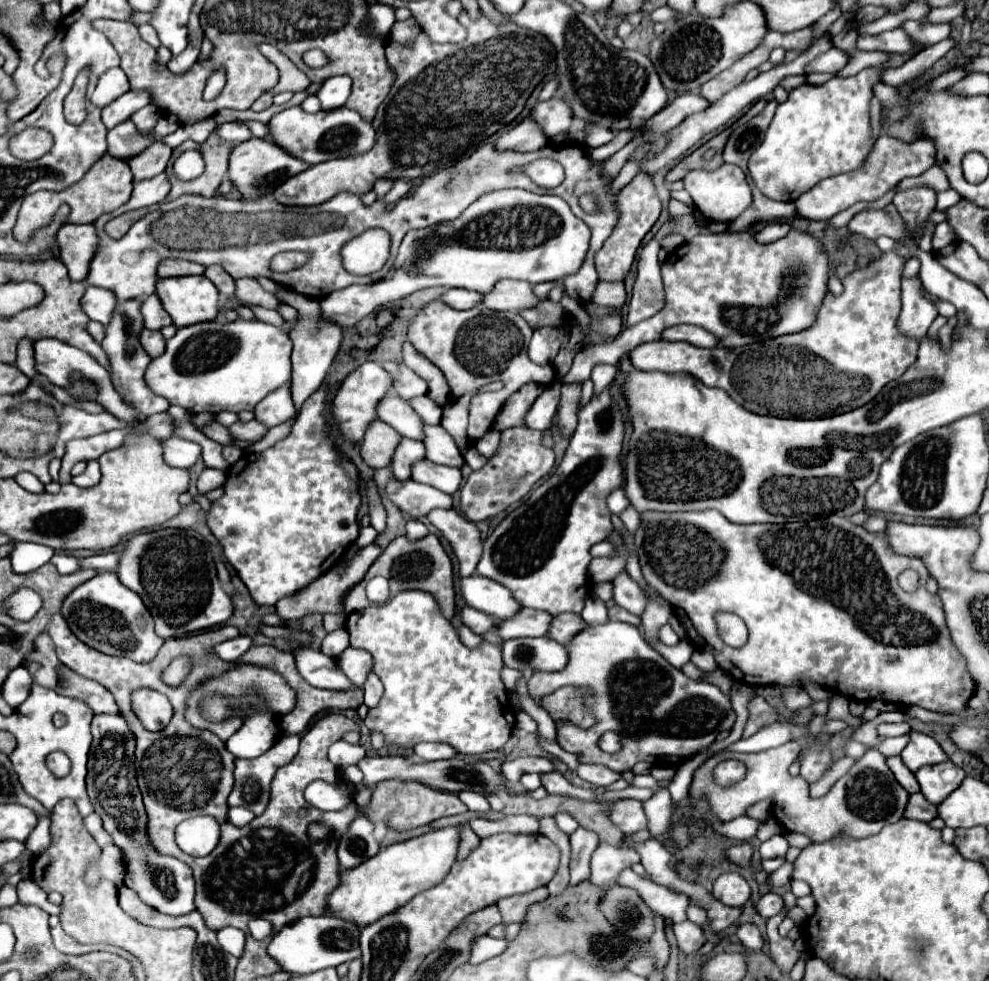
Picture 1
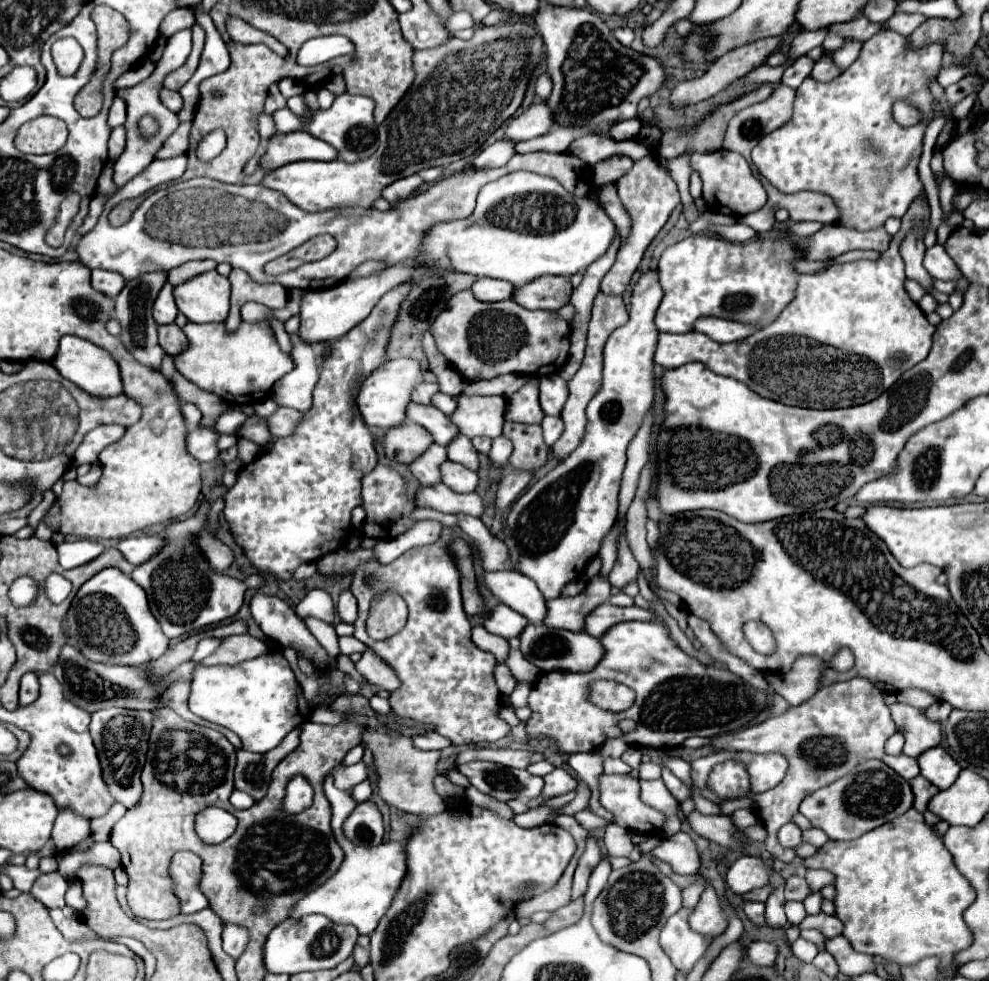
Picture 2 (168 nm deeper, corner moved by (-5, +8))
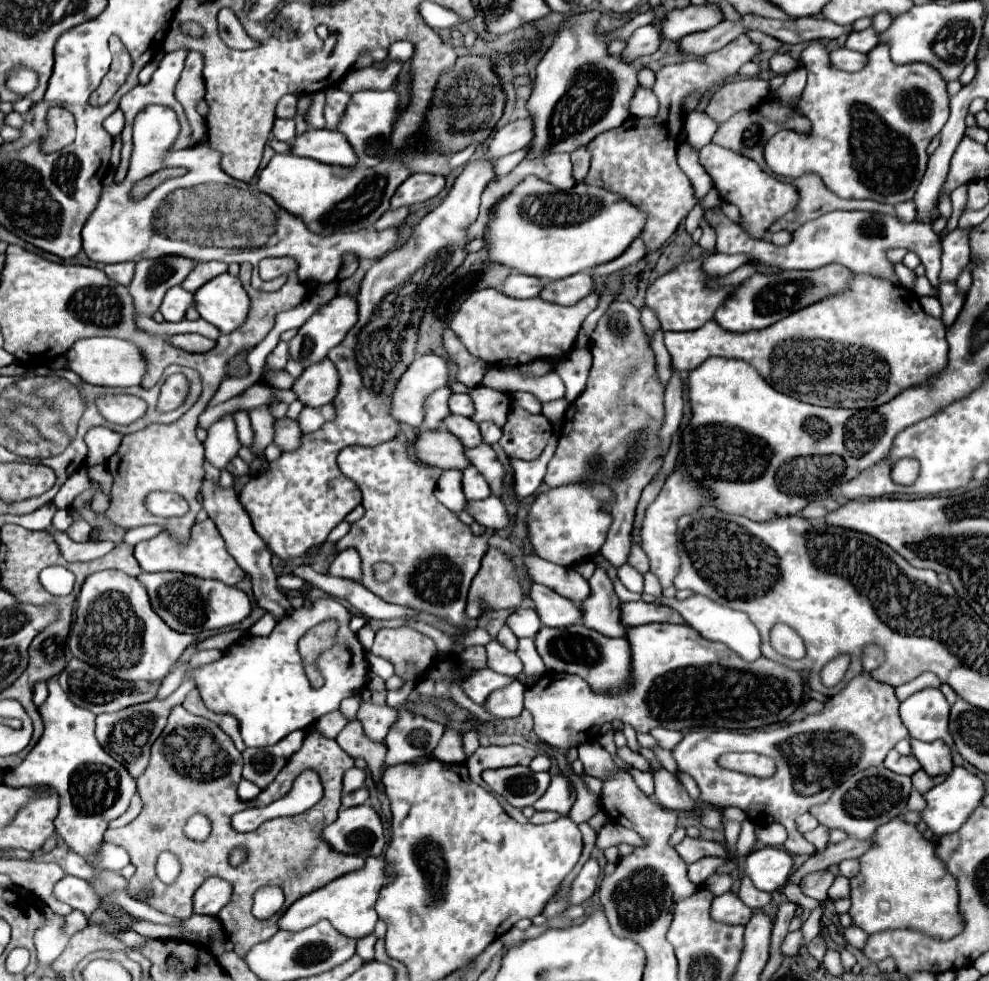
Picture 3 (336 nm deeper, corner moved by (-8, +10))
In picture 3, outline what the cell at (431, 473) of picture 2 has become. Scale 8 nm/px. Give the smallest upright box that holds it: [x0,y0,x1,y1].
[436,471,468,513]

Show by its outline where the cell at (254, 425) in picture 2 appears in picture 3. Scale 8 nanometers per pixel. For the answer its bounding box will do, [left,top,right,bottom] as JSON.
[274,419,302,451]

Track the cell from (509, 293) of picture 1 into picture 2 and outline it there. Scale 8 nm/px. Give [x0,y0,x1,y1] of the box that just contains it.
[513,277,571,311]

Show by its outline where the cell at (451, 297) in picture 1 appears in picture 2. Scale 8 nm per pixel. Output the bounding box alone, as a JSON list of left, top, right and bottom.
[471,279,513,301]

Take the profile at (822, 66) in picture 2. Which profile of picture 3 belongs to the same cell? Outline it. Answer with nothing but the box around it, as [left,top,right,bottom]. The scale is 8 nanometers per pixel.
[830,49,868,71]

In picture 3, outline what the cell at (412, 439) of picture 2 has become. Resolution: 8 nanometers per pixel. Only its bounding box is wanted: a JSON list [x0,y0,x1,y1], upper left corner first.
[416,429,470,471]

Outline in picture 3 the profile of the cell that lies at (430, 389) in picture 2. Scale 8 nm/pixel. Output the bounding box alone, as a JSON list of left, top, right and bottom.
[424,387,452,431]

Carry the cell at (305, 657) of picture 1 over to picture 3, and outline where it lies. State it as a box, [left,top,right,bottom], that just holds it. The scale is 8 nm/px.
[200,479,292,619]

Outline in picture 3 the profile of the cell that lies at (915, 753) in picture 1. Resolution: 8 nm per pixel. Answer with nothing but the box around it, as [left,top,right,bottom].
[900,687,954,748]

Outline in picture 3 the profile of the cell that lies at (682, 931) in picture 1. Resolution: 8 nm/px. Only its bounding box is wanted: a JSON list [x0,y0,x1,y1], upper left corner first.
[710,891,752,925]

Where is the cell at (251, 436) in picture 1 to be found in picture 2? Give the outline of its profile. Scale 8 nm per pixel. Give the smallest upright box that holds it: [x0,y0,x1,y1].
[265,407,301,439]

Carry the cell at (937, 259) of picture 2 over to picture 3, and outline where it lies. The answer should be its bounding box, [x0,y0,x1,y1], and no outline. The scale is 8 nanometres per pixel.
[704,201,941,287]

